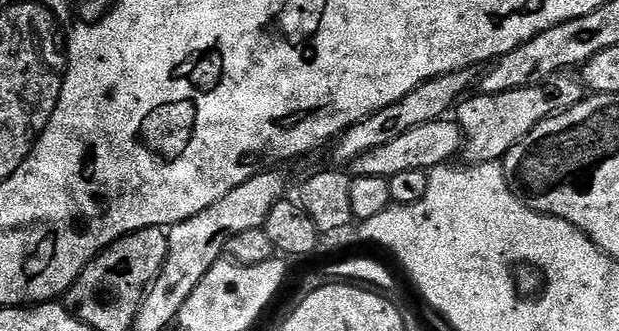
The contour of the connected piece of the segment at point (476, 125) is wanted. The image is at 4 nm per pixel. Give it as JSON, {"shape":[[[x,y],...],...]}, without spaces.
{"shape":[[[560,73],[537,87],[513,89],[509,93],[492,95],[475,93],[464,98],[457,107],[457,122],[463,130],[466,162],[472,164],[502,161],[513,149],[513,145],[520,143],[538,123],[569,110],[584,98],[582,78],[575,73]]]}

